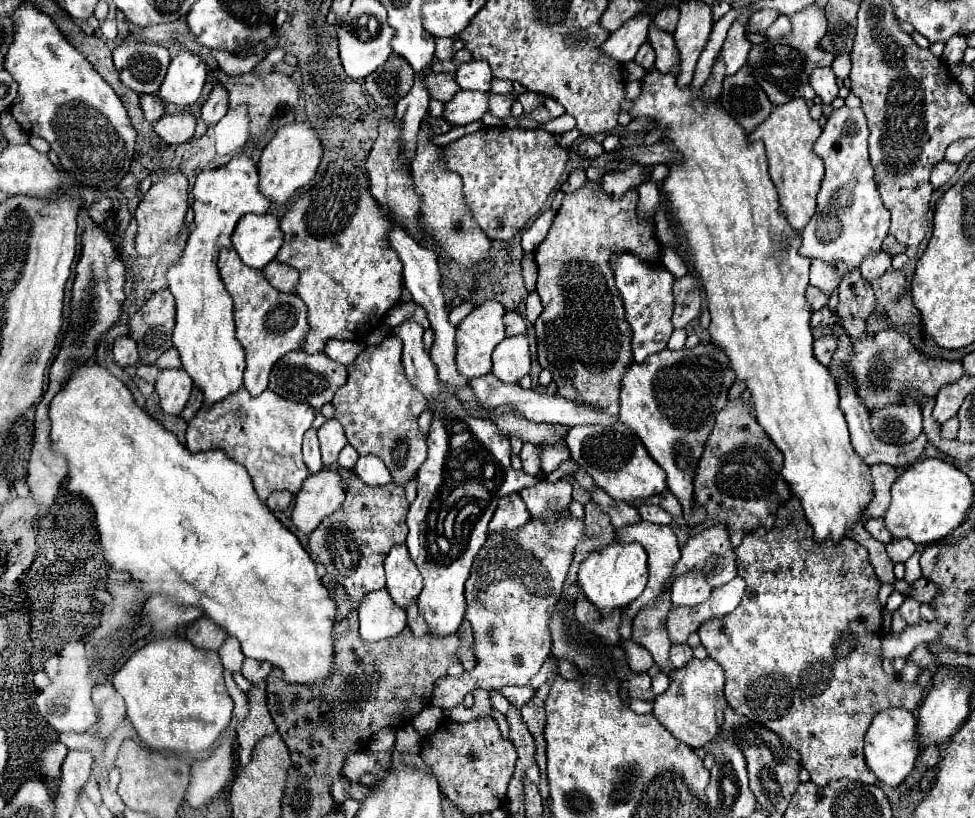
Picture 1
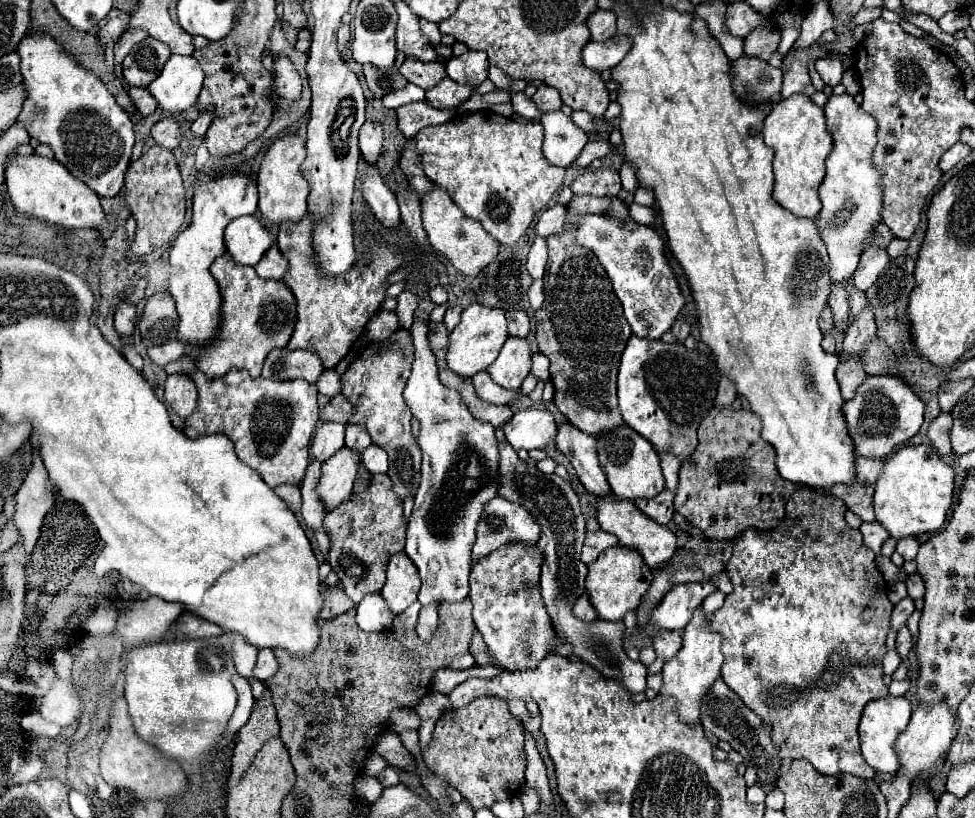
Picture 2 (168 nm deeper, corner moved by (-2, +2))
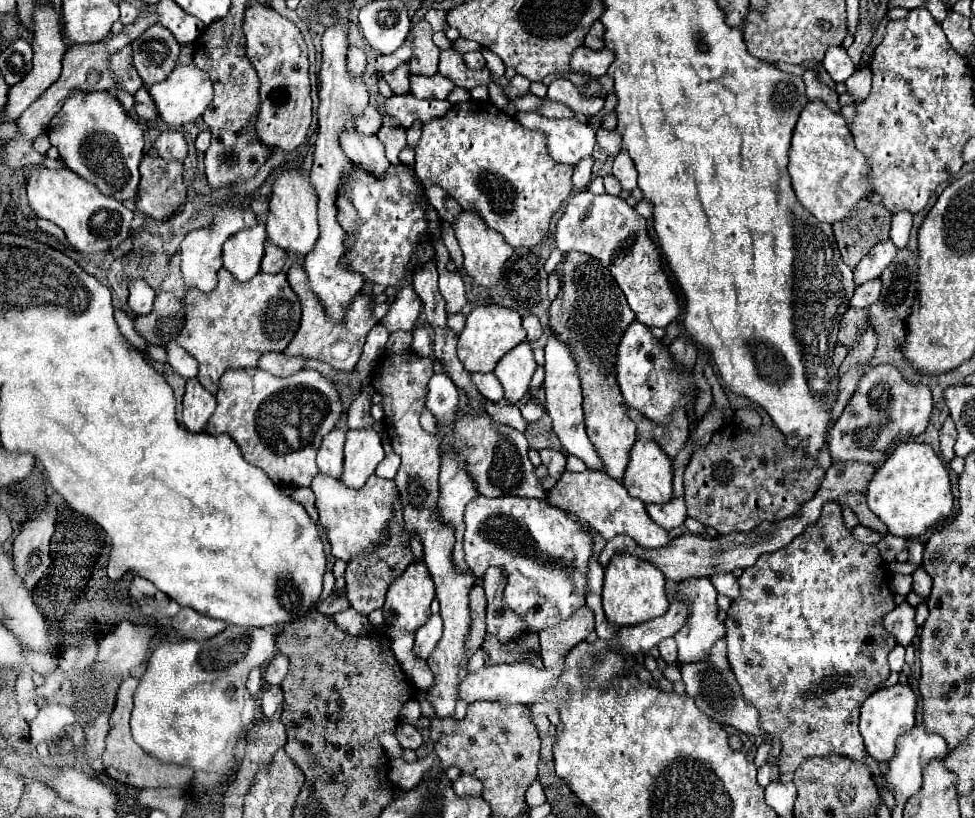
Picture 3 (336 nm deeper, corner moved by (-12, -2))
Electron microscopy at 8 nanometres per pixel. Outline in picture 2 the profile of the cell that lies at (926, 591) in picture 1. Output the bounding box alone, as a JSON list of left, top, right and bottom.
[906,573,924,599]

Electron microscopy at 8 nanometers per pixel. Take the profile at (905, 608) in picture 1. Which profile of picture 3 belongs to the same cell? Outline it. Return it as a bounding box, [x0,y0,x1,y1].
[884,603,918,647]

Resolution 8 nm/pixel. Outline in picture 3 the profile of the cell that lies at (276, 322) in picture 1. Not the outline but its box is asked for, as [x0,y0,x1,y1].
[176,267,300,393]

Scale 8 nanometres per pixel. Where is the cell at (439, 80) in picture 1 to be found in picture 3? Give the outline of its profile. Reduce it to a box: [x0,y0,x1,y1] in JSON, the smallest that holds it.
[408,19,440,75]

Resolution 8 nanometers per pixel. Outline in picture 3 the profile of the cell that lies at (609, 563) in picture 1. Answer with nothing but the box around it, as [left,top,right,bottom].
[602,553,668,627]

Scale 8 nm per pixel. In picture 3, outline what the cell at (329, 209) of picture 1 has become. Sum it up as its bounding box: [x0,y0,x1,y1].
[286,263,378,371]

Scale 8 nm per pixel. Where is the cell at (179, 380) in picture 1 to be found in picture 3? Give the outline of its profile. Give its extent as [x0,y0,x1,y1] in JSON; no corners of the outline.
[184,379,216,431]

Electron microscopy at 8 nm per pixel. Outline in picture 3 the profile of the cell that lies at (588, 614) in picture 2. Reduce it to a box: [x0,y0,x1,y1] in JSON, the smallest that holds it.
[540,605,594,667]

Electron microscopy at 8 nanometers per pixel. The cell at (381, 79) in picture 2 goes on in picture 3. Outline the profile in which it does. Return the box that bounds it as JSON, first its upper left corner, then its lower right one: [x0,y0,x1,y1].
[382,63,410,95]

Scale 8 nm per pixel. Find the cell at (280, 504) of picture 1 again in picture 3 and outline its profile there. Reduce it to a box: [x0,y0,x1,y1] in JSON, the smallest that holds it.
[290,487,318,523]

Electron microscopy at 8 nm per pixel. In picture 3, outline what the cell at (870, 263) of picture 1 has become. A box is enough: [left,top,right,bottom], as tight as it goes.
[850,279,882,309]

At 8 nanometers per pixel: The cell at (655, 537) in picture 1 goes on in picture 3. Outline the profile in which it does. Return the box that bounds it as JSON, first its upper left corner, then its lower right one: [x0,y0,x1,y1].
[550,469,672,549]

